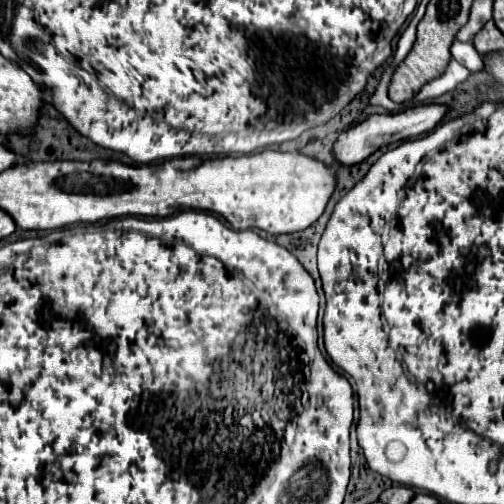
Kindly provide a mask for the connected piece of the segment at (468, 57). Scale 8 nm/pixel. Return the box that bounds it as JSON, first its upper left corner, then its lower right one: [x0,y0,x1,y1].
[450,40,484,72]

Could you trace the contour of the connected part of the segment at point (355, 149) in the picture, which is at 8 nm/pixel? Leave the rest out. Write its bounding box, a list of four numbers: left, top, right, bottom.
[332,104,446,166]

